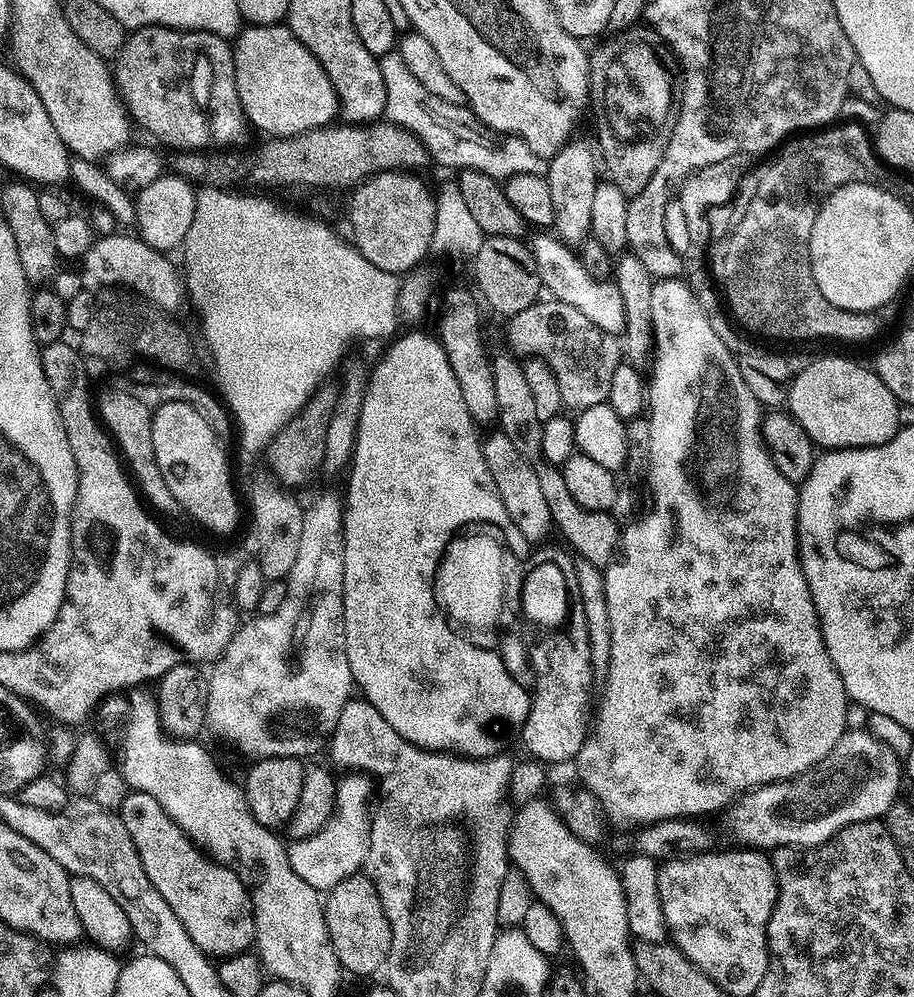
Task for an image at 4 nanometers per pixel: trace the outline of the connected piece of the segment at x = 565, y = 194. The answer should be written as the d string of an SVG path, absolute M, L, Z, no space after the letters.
M579 138L569 140L546 164L546 179L550 186L550 198L554 202L554 232L569 246L579 245L592 230L590 214L594 190L598 183L598 177L596 177L598 152L593 141L588 140L579 140Z

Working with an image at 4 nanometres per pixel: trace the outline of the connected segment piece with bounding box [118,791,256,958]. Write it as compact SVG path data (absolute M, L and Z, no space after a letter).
M129 791L118 807L118 815L126 826L126 834L130 834L134 850L142 862L142 870L146 870L146 878L154 882L154 890L158 890L158 894L166 898L170 910L178 914L178 922L186 926L186 934L194 938L194 946L198 946L198 950L205 952L209 958L237 956L240 952L249 951L256 938L256 919L248 887L241 882L234 869L211 859L207 851L186 835L154 798L150 798L150 794Z

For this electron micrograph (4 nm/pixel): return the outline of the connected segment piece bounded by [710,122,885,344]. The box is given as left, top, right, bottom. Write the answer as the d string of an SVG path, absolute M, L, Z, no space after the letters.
M840 122L815 134L789 139L775 153L776 160L760 164L757 168L749 167L745 171L740 180L740 190L731 205L736 221L717 244L715 241L711 245L710 253L712 276L728 299L733 318L746 331L765 336L768 340L841 340L844 344L864 344L879 334L884 324L879 311L847 312L826 302L822 290L818 290L814 282L810 262L810 234L814 230L814 218L825 198L843 184L880 184L883 181L885 169L878 163L869 133L867 136L864 132L867 131L863 124Z

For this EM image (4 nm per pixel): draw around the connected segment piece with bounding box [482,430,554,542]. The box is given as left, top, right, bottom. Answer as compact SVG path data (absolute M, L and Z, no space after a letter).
M493 430L488 437L486 435L483 437L482 443L490 478L494 478L494 486L498 486L498 498L502 498L506 514L510 514L510 522L514 522L514 526L518 526L522 533L522 538L530 542L546 539L548 531L552 532L554 525L550 506L546 506L546 498L542 494L542 486L538 483L538 474L533 461L518 454L517 448L502 431Z

